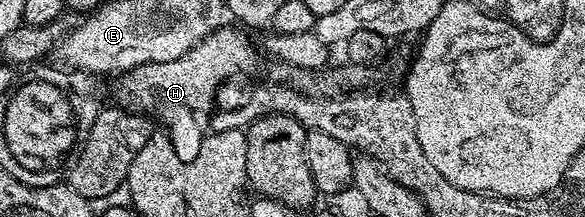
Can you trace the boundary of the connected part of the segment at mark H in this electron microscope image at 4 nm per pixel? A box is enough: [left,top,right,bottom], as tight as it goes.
[119,27,259,161]

